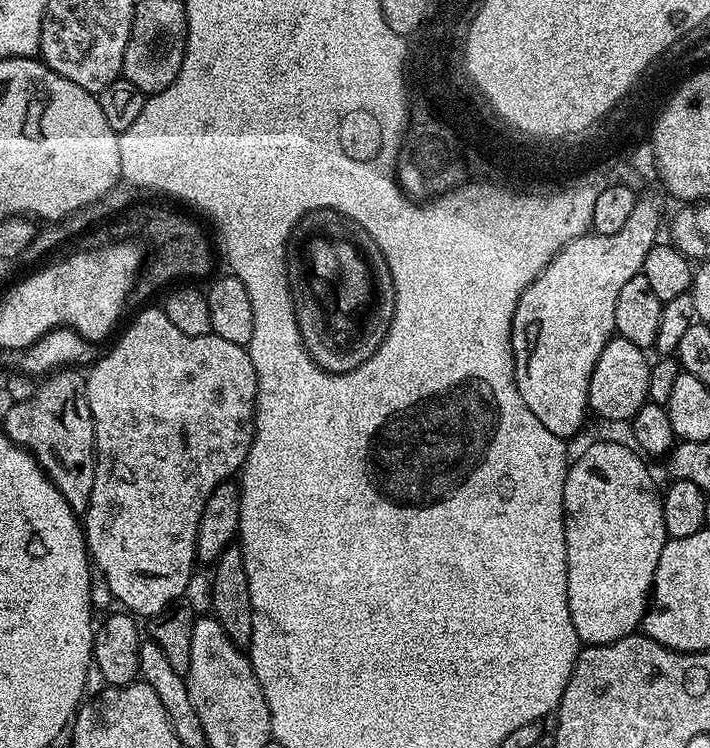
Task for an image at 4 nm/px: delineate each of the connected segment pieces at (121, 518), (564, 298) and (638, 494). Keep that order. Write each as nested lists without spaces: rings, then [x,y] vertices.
[[[148,307],[139,309],[141,312],[129,322],[128,329],[124,333],[121,331],[115,337],[116,345],[105,356],[101,355],[86,372],[90,414],[96,435],[96,473],[90,504],[82,513],[84,539],[88,542],[91,563],[102,570],[104,587],[110,593],[111,599],[113,596],[120,603],[117,605],[121,609],[131,612],[137,618],[154,617],[162,610],[166,610],[168,604],[185,595],[184,591],[192,580],[192,571],[198,567],[196,539],[198,522],[202,522],[202,510],[206,506],[206,498],[210,498],[214,486],[218,486],[223,480],[235,477],[243,469],[244,459],[248,456],[252,445],[256,415],[256,371],[247,347],[243,344],[226,342],[226,338],[218,338],[211,334],[206,336],[182,334],[182,330],[178,330],[178,326],[174,326],[174,322],[166,318],[163,307]]]
[[[641,195],[637,199],[630,219],[622,230],[614,234],[592,232],[574,238],[561,252],[556,253],[544,267],[532,285],[518,298],[518,306],[512,319],[512,353],[516,363],[516,385],[522,402],[538,417],[538,422],[546,426],[556,436],[568,438],[584,424],[584,415],[589,415],[588,395],[590,378],[594,366],[606,350],[606,342],[616,331],[614,322],[614,302],[618,293],[630,278],[641,275],[646,262],[646,254],[658,242],[660,232],[660,204],[652,196]]]
[[[604,440],[601,444],[592,444],[580,457],[573,459],[568,465],[568,477],[564,483],[564,529],[566,530],[566,558],[568,559],[568,605],[570,618],[574,622],[574,630],[578,638],[585,644],[609,644],[618,638],[633,635],[641,627],[645,611],[650,603],[652,583],[658,570],[658,558],[662,558],[662,546],[669,540],[666,522],[662,522],[662,496],[656,492],[656,484],[643,464],[639,451],[627,448],[624,444],[615,444],[612,440]]]

